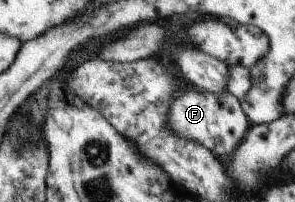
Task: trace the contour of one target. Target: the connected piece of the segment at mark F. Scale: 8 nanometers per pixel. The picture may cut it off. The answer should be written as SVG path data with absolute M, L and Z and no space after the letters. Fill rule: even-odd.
M192 89L177 93L169 103L165 121L165 127L172 135L204 146L219 159L233 153L249 126L249 120L241 111L239 101L230 92L213 94Z

